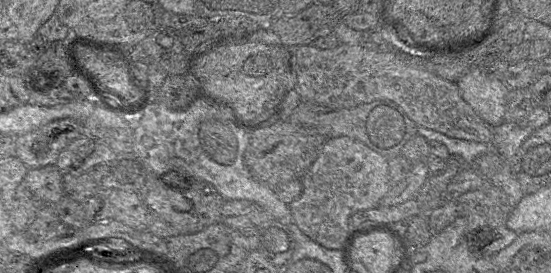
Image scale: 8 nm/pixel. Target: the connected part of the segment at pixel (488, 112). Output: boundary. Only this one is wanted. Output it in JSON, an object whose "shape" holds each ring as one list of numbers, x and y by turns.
{"shape":[[470,68,456,84,464,101,489,126,496,127,505,122,510,88,503,80,487,76,480,68]]}

